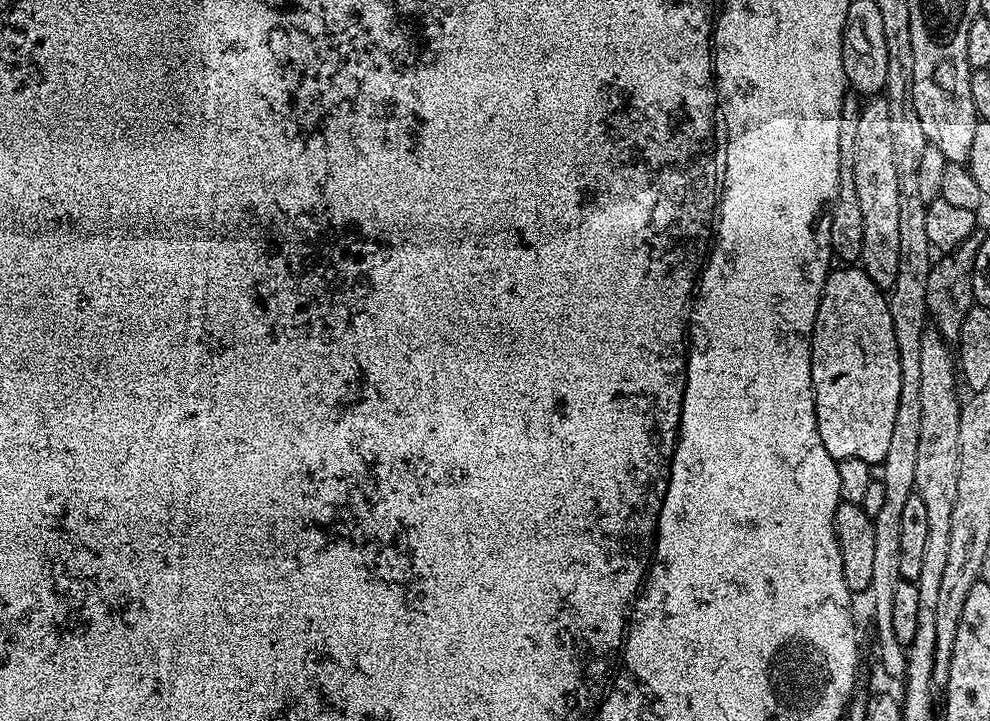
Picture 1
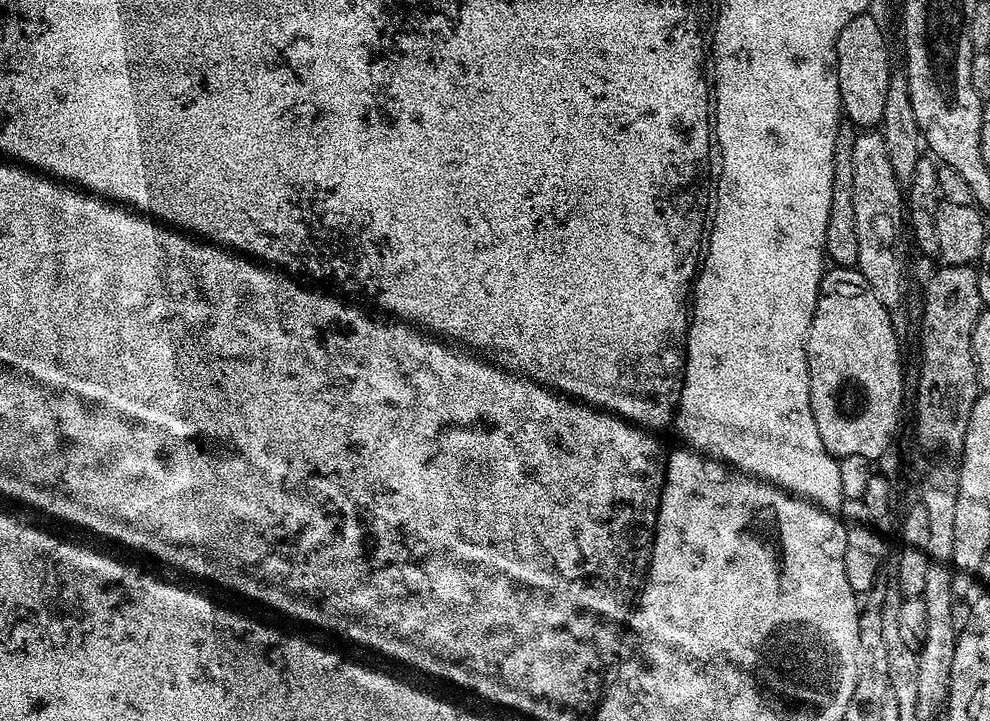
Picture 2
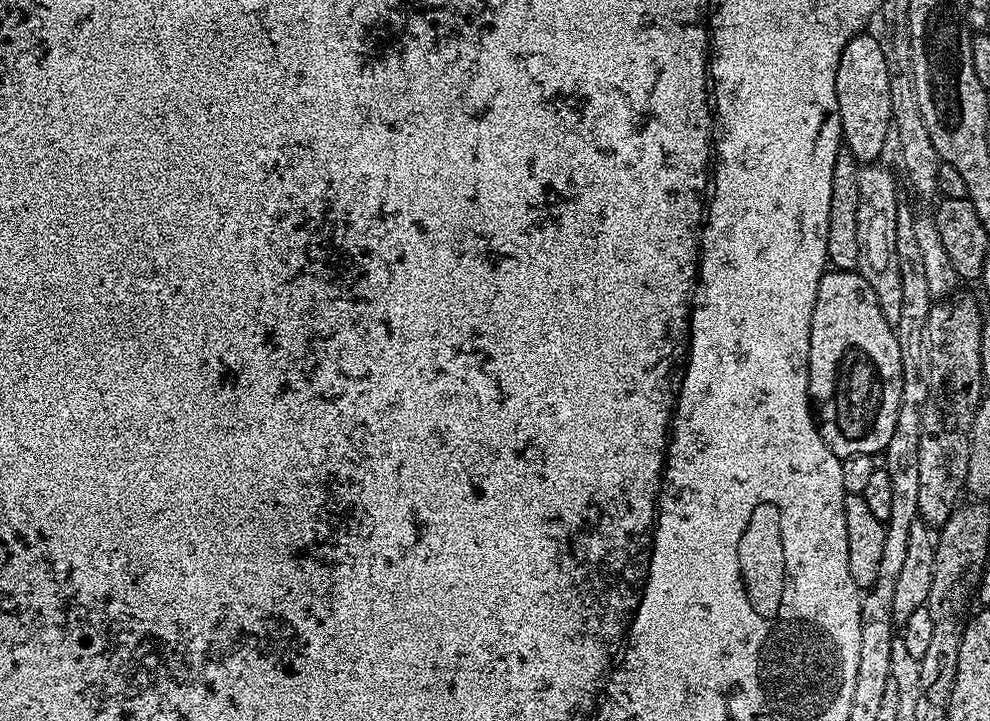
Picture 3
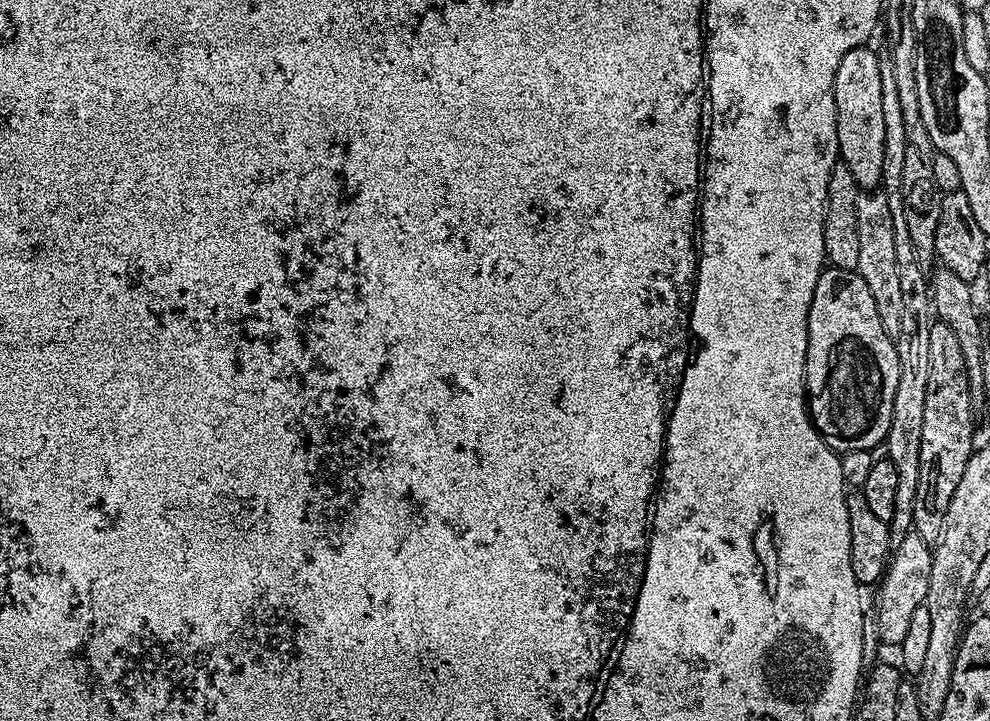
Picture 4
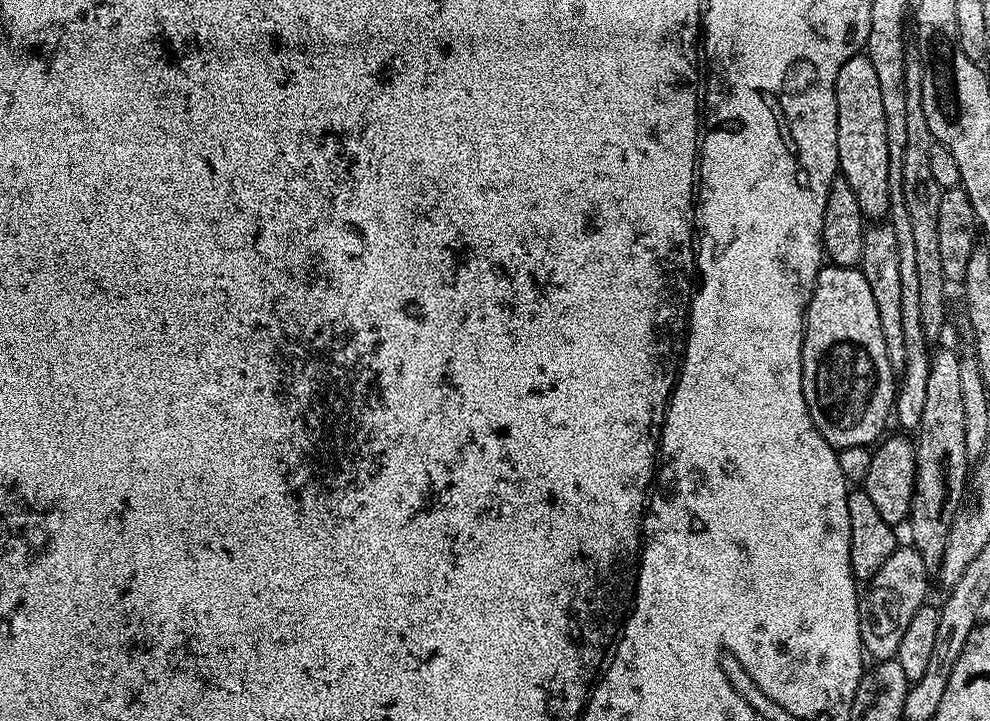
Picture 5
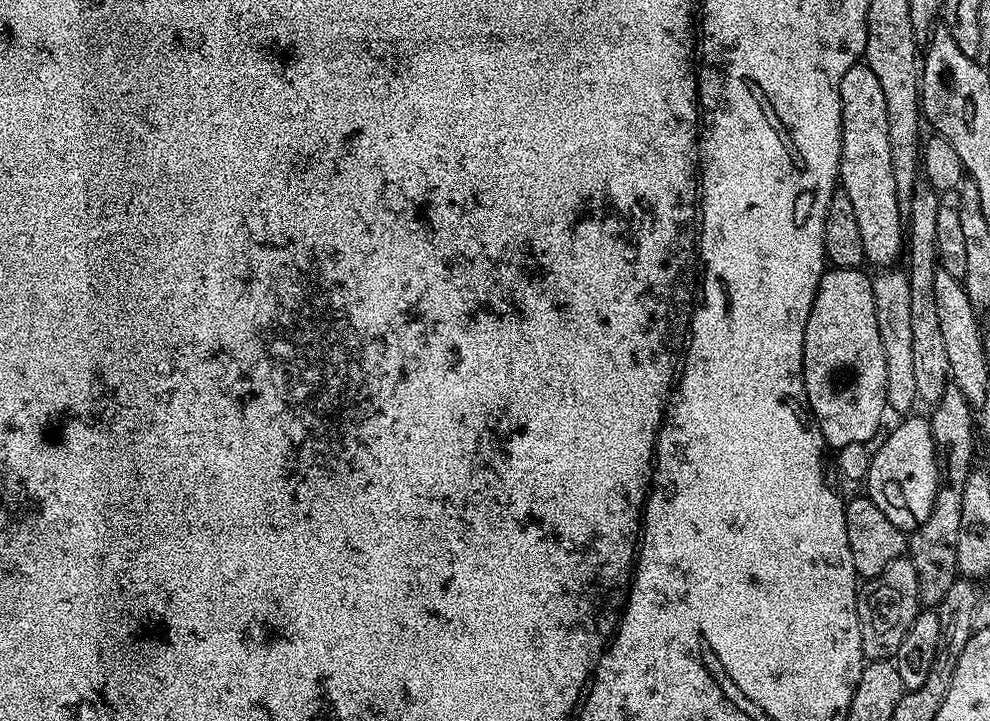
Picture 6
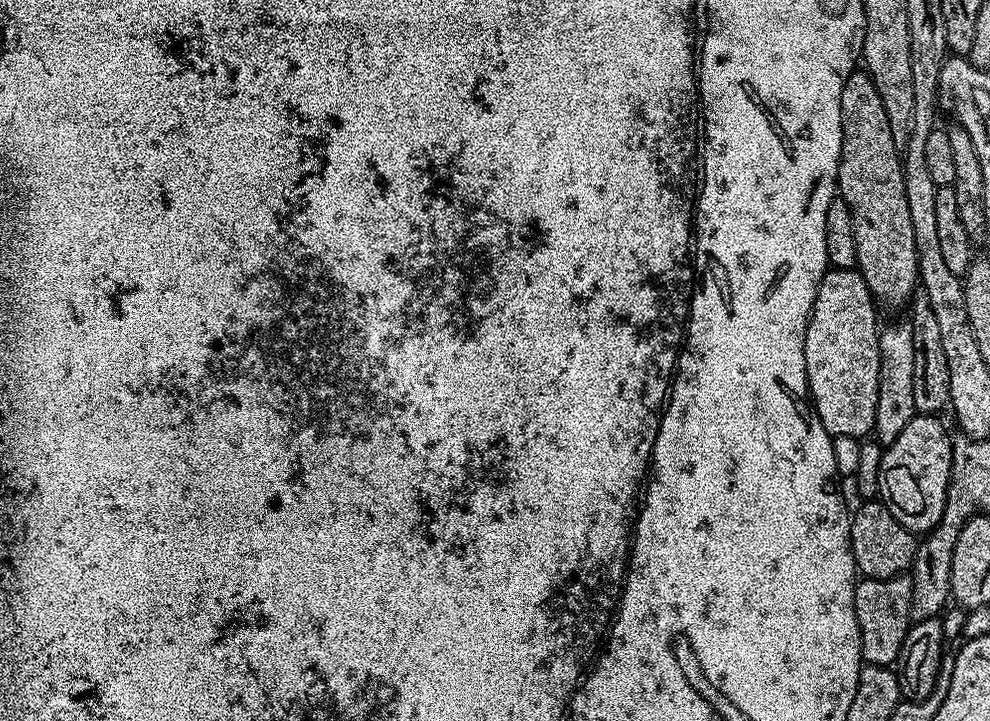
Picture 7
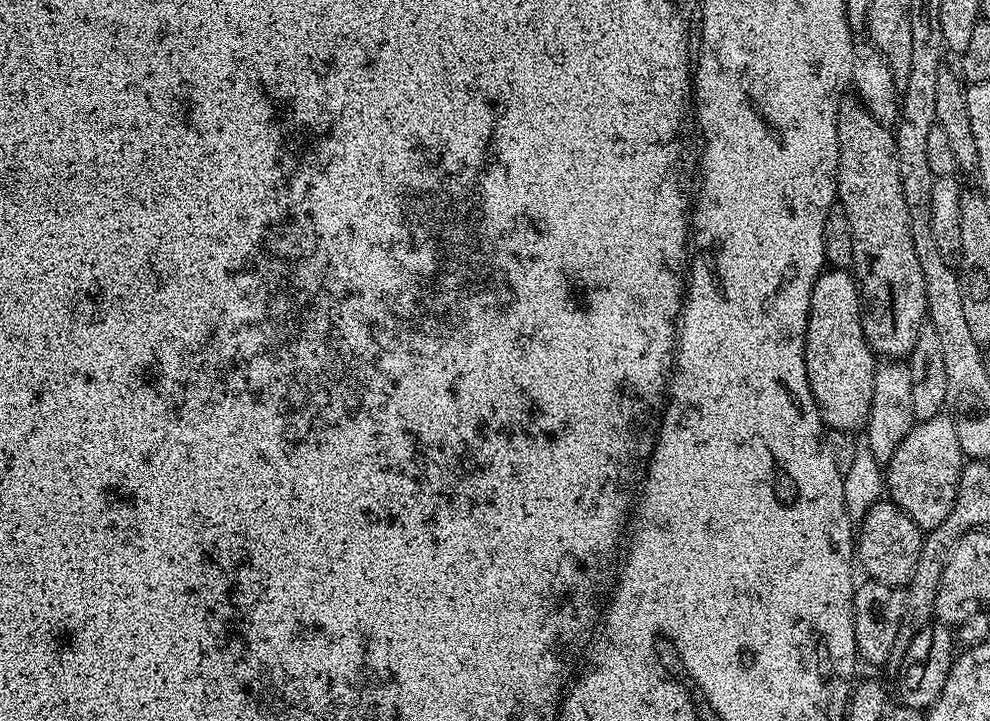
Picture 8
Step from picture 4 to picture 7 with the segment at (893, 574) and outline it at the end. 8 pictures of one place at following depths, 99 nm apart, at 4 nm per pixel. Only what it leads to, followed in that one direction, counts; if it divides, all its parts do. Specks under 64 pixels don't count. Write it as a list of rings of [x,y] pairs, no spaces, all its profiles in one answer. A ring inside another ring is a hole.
[[[908,574],[882,578],[881,580],[861,579],[856,585],[854,610],[860,631],[860,655],[864,664],[892,666],[899,661],[900,651],[912,620],[912,577]]]

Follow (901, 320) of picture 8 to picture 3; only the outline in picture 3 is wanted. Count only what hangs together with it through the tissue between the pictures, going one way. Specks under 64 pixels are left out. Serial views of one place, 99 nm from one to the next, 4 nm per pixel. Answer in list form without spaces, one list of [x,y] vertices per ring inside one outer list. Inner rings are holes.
[[[861,34],[846,42],[838,62],[836,93],[843,147],[851,150],[861,162],[876,162],[884,152],[884,143],[890,140],[892,107],[890,106],[890,74],[886,74],[886,57],[875,35]]]

